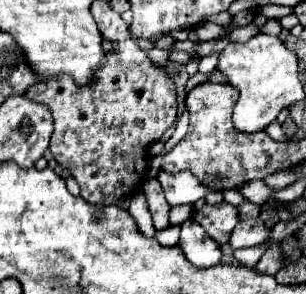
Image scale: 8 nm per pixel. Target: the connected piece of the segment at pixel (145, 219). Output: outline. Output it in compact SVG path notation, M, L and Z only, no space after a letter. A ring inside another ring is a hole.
M143 194L131 198L129 214L135 218L139 230L141 230L145 236L155 236L155 226L153 226L153 222L151 222L151 214L149 214L149 208L147 208L147 202L145 202L145 196L143 196Z

